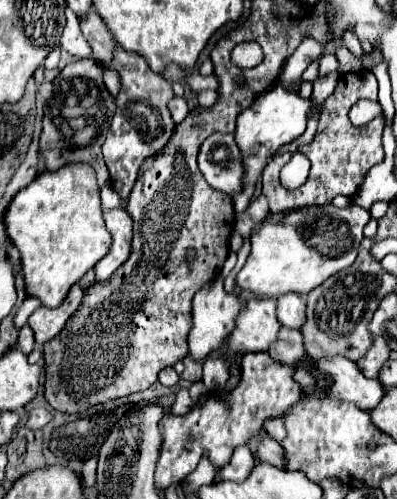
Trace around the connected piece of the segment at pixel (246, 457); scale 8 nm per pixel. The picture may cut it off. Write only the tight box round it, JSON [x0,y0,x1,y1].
[219,447,257,481]

